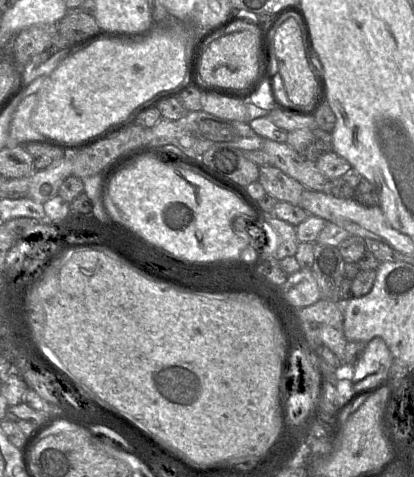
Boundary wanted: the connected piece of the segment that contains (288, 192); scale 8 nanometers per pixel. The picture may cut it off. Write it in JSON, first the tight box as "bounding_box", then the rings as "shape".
{"bounding_box":[258,165,306,206],"shape":[[[274,165],[259,166],[258,182],[265,192],[278,201],[285,201],[300,206],[300,197],[306,189],[297,180],[285,174]]]}

